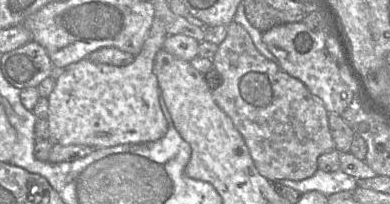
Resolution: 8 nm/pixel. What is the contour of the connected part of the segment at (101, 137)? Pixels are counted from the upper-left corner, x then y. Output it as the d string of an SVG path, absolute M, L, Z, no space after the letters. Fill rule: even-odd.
M154 16L152 25L147 33L142 49L131 64L124 67L117 67L103 63L95 63L89 60L88 58L84 58L76 63L70 64L64 70L56 70L55 87L52 93L47 98L49 103L48 122L51 133L51 139L54 141L54 143L59 143L61 145L86 145L94 149L98 149L98 148L113 147L122 144L136 144L142 142L156 141L163 138L168 131L168 123L159 103L159 85L157 76L154 73L155 57L158 51L163 48L169 54L190 62L193 58L198 56L198 47L199 47L199 42L192 37L182 34L167 36L167 31L163 21L160 20L158 17Z

